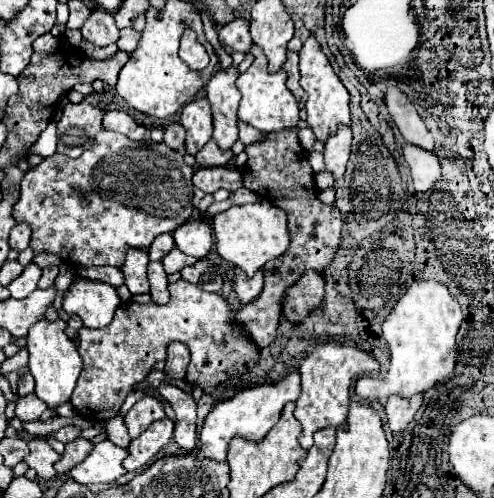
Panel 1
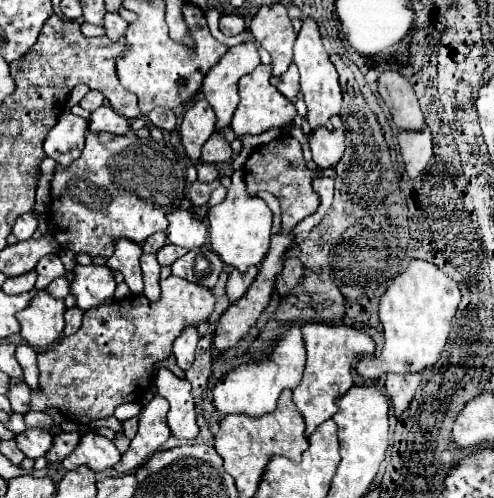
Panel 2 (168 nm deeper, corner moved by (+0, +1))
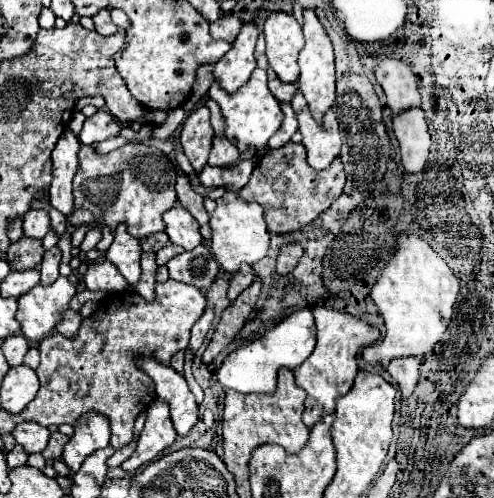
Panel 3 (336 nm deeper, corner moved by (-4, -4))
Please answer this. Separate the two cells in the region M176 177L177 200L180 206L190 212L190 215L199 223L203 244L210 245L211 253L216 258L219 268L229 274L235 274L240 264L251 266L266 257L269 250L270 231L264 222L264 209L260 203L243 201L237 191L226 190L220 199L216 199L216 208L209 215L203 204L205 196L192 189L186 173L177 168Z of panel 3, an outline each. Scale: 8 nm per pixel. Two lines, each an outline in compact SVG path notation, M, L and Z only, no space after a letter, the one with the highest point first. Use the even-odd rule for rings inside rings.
M176 169L176 177L175 190L179 204L181 207L184 207L186 211L190 212L190 215L199 223L203 244L210 245L211 228L209 225L209 213L204 208L203 204L205 196L202 196L192 189L190 180L182 169Z
M226 190L220 199L216 199L216 208L209 215L209 225L211 253L219 268L229 274L237 273L240 264L254 265L268 254L270 231L264 222L264 209L260 203L243 201L237 191Z

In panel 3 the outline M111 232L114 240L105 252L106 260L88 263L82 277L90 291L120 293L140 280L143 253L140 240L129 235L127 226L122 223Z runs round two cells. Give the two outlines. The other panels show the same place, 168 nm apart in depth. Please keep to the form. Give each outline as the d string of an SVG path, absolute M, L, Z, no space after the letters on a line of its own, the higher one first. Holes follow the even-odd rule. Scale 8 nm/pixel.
M122 223L111 232L114 240L105 252L106 260L118 268L129 285L135 285L141 275L140 260L143 250L140 240L129 235L127 226Z
M107 260L88 263L87 271L82 279L90 291L100 290L106 293L120 293L127 290L129 285L118 268Z

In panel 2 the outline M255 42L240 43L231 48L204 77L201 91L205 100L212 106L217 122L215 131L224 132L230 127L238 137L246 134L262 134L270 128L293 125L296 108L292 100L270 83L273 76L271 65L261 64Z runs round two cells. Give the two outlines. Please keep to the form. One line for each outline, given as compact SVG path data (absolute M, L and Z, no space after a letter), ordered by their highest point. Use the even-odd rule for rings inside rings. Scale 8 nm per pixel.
M248 42L246 44L240 43L231 48L228 47L228 51L220 61L212 67L211 71L204 77L201 91L205 96L205 100L212 106L217 122L215 125L215 131L219 133L224 132L225 128L228 128L232 123L234 112L239 104L239 82L244 75L254 71L259 66L260 56L258 55L257 46L255 42Z
M259 64L254 71L244 75L239 82L239 104L234 112L230 128L242 137L246 134L262 134L270 128L293 125L296 118L296 108L292 100L281 95L281 92L270 83L273 76L271 65Z

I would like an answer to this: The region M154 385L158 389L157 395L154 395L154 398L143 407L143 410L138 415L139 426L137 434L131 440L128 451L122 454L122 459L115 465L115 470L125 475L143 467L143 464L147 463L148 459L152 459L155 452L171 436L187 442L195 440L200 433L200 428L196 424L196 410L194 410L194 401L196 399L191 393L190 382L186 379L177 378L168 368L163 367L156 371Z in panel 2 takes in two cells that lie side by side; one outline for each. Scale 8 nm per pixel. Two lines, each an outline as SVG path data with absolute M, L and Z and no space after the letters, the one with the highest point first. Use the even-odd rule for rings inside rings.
M160 368L155 373L154 385L157 387L157 395L164 397L169 402L169 412L167 424L171 430L171 436L184 442L195 440L200 433L200 428L196 419L196 410L194 410L195 397L191 393L191 384L186 379L177 378L168 368Z
M160 395L154 398L143 407L138 415L138 431L130 448L122 459L115 465L117 472L123 474L133 473L143 467L148 459L152 459L155 452L171 437L171 430L167 424L169 402Z

